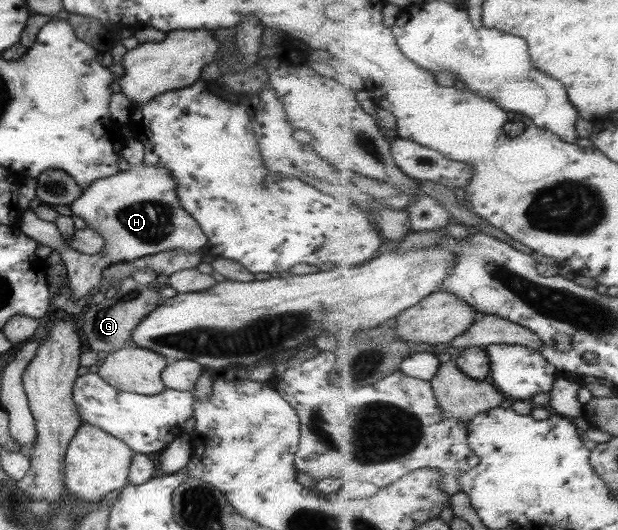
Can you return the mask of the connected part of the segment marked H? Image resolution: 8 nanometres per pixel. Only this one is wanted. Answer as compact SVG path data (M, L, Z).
M139 164L120 170L119 173L97 179L82 190L69 205L71 215L80 217L87 228L96 231L104 239L104 248L95 255L81 255L67 247L54 222L41 221L31 209L21 212L16 222L17 228L38 244L58 251L67 269L66 283L71 299L83 299L102 277L101 270L113 263L133 261L144 255L159 253L168 249L200 251L207 238L199 229L196 221L183 211L175 195L175 184L164 167L147 167Z

